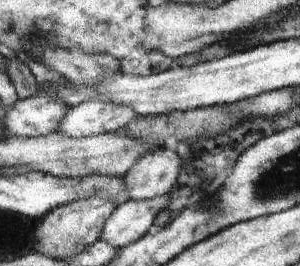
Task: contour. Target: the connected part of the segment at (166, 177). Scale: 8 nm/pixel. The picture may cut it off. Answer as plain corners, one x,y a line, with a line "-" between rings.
156,147
148,150
125,176
131,200
174,193
181,169
182,161
175,149

